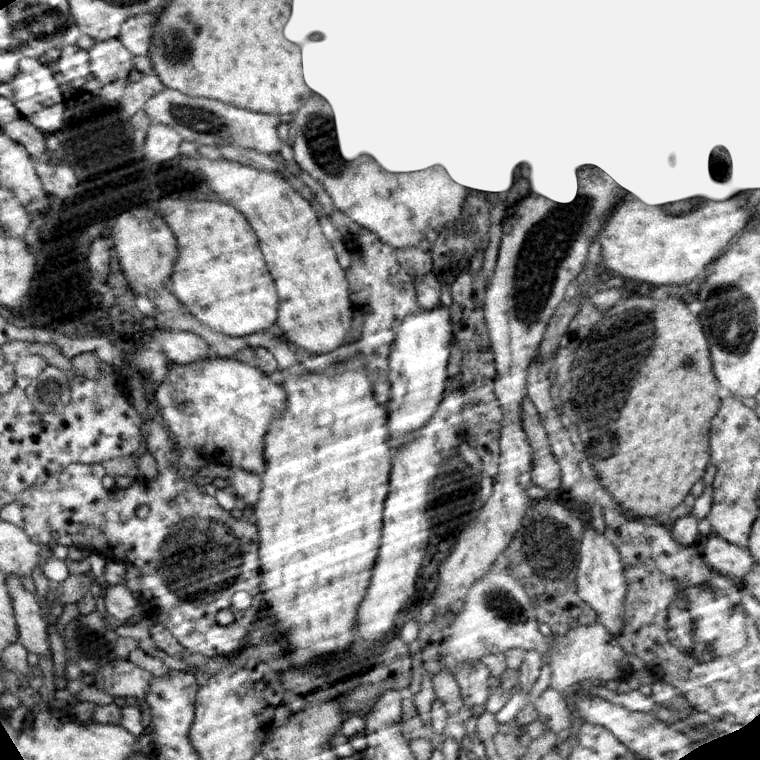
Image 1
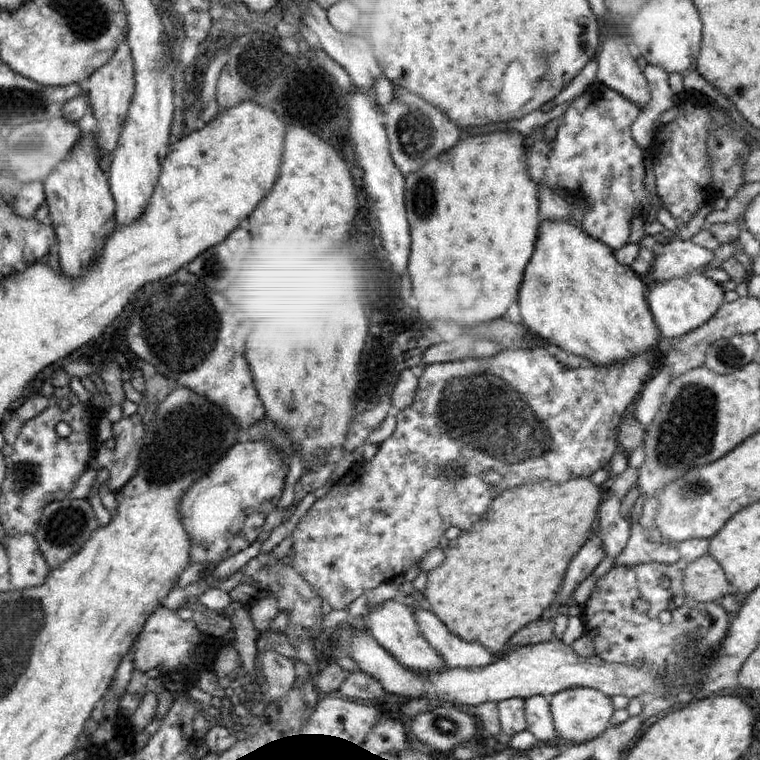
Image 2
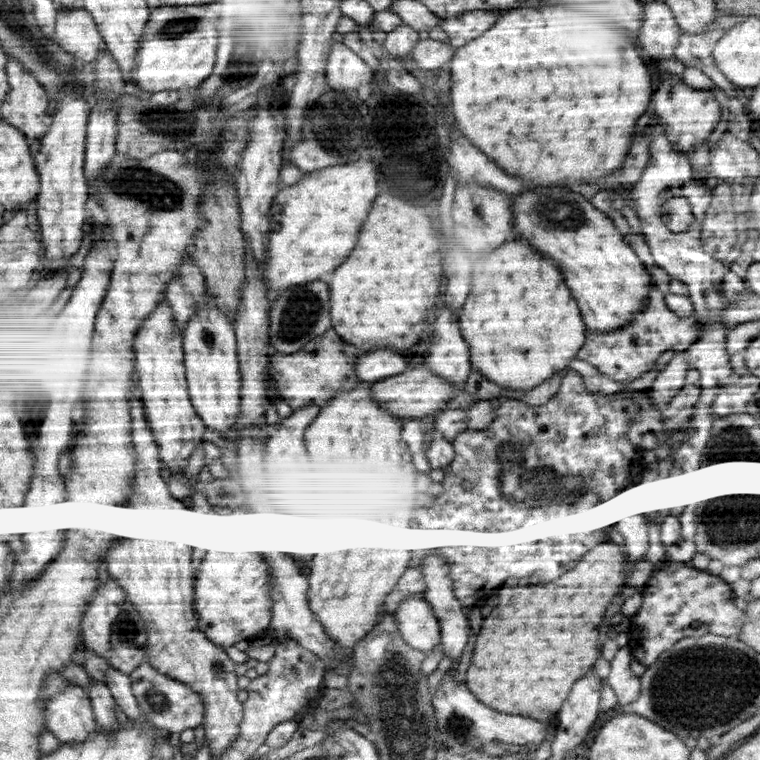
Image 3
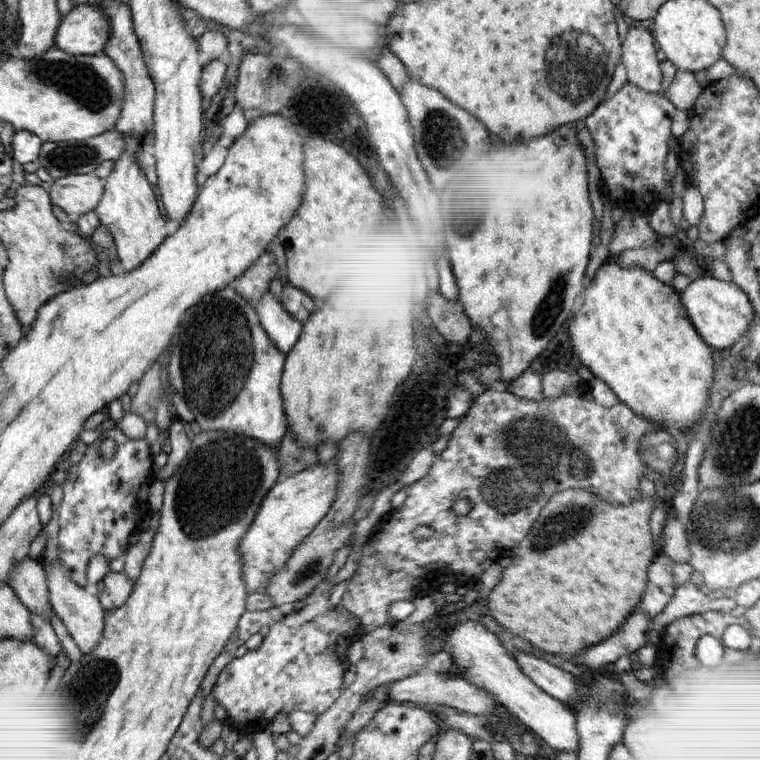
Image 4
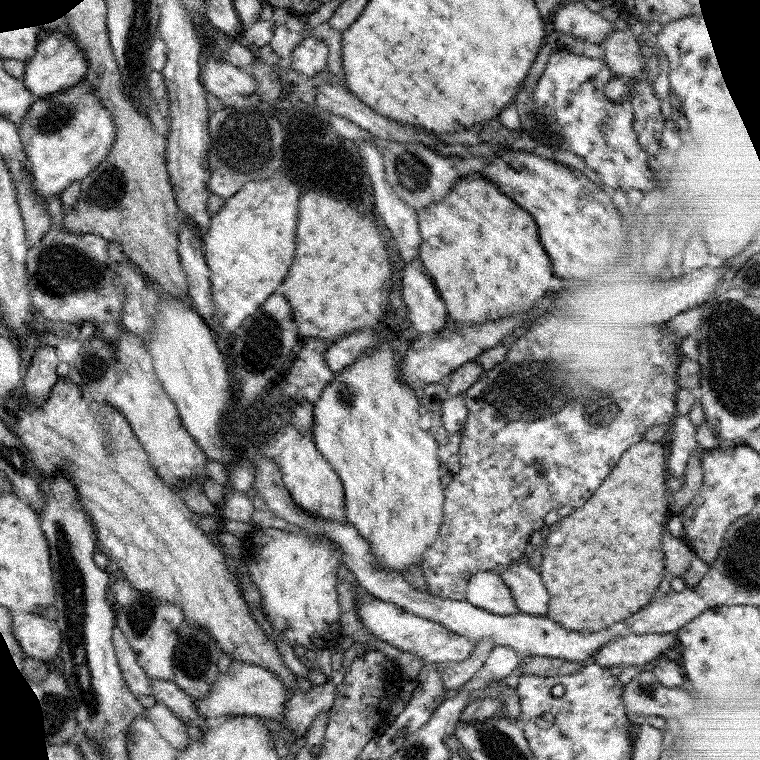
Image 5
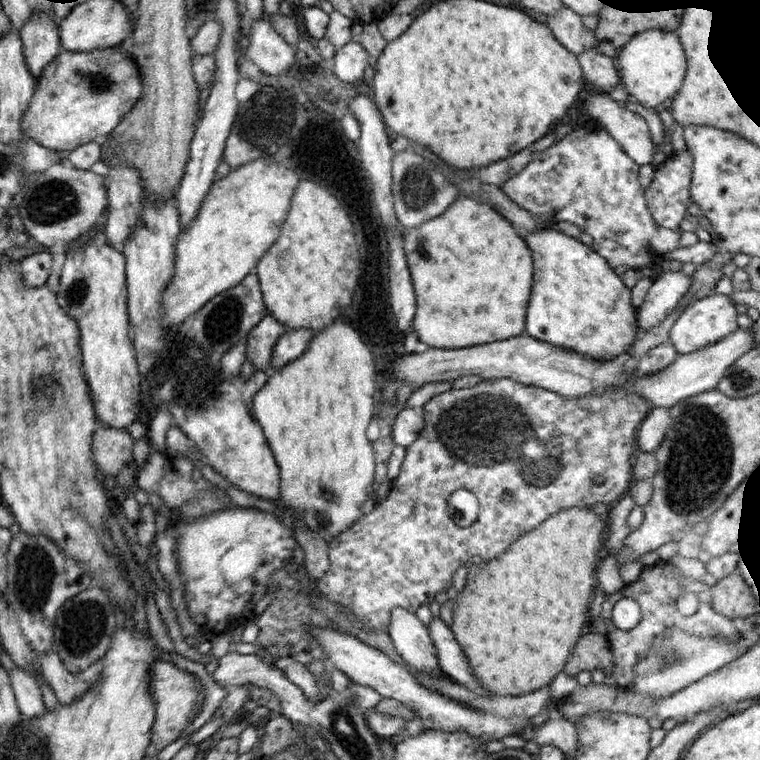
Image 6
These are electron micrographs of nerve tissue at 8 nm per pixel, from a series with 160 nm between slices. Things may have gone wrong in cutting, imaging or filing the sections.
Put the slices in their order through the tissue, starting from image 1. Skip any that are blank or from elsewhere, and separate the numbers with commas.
1, 4, 2, 6, 5, 3

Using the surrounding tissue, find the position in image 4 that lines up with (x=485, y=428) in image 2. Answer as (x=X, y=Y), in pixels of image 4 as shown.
(x=536, y=453)

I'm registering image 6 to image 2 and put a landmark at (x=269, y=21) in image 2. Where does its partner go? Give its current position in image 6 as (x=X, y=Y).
(x=271, y=72)

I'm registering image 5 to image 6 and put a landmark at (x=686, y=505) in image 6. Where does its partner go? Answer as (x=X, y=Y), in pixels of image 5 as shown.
(x=742, y=399)

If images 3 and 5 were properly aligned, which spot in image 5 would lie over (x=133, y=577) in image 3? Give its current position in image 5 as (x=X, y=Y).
(x=189, y=614)

